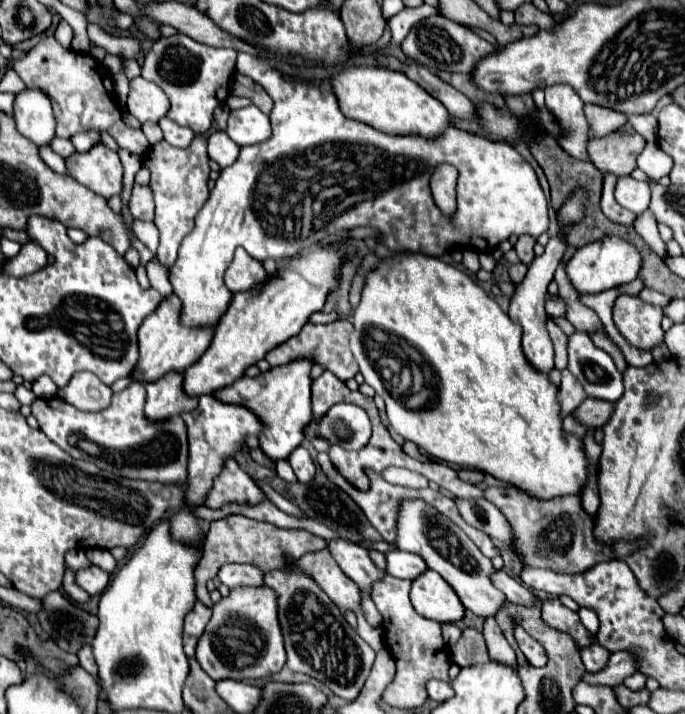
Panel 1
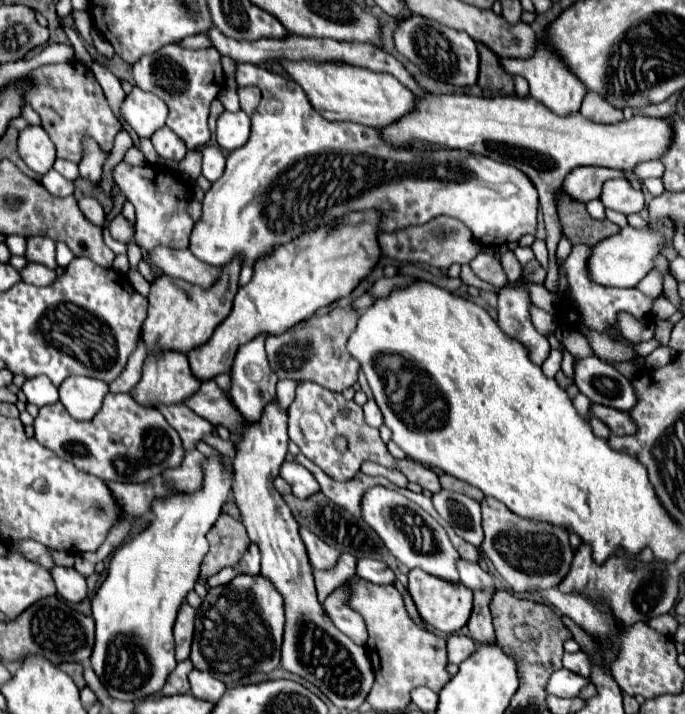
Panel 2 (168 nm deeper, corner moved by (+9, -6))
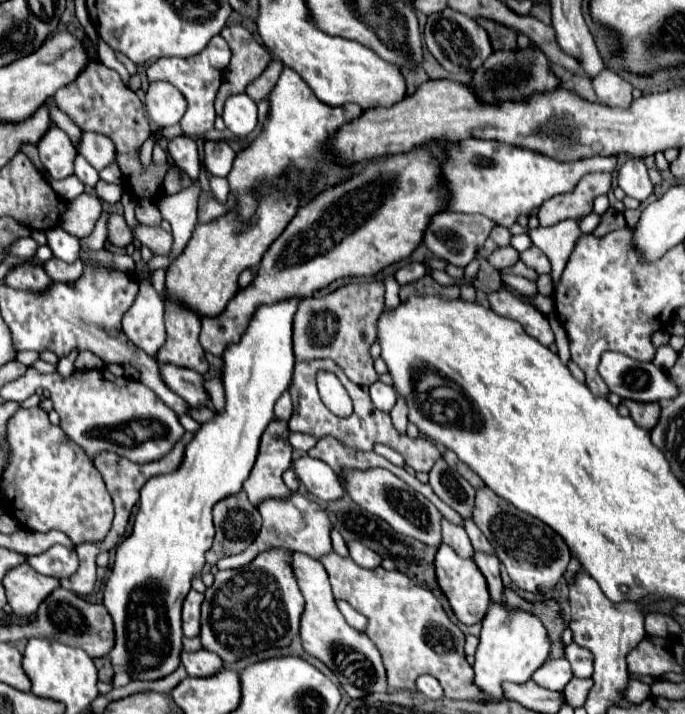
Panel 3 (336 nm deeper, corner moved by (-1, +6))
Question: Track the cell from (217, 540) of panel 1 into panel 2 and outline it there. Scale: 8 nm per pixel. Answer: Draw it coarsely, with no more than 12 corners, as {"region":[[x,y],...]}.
{"region":[[229,514],[209,530],[201,580],[237,564],[251,544]]}

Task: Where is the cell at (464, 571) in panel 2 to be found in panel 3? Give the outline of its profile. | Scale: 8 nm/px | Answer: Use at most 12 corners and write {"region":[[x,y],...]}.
{"region":[[443,520],[443,542],[461,558],[473,560],[475,550],[463,528]]}

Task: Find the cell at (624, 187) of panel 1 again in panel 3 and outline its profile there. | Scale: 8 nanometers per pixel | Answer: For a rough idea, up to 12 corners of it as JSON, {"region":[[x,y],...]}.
{"region":[[629,158],[617,172],[627,196],[647,200],[653,182],[639,158]]}

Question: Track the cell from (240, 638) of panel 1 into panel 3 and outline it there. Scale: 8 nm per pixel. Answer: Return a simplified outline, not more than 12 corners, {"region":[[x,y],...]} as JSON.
{"region":[[289,550],[215,574],[201,644],[223,662],[287,648],[303,594]]}

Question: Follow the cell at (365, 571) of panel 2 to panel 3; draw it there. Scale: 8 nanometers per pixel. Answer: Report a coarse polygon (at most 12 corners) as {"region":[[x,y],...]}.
{"region":[[347,542],[351,558],[369,570],[381,566],[381,556],[359,542]]}

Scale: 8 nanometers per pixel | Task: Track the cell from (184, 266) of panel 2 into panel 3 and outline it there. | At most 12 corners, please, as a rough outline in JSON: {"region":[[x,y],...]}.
{"region":[[139,224],[133,236],[155,256],[169,256],[173,234]]}

